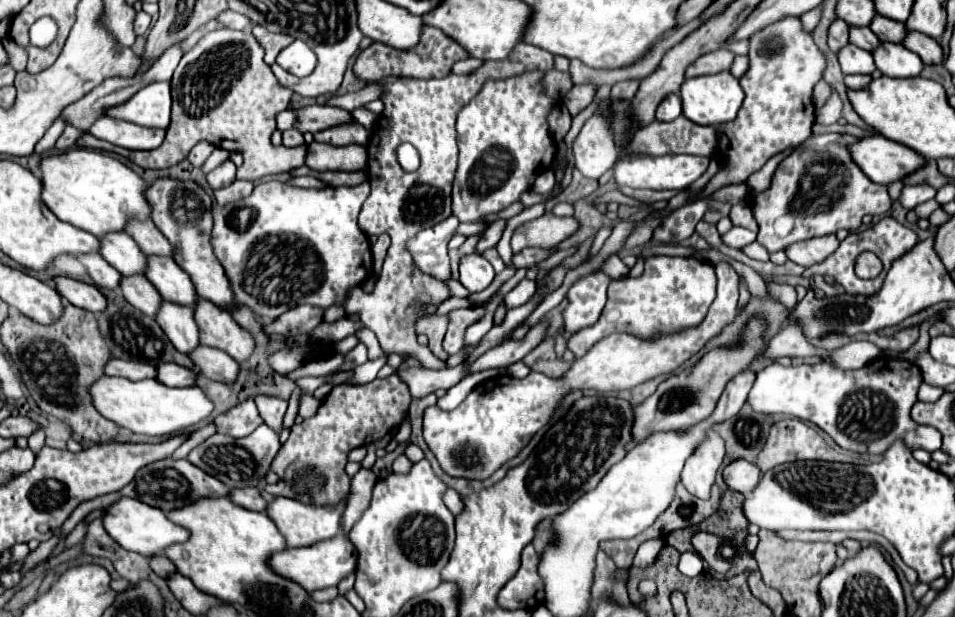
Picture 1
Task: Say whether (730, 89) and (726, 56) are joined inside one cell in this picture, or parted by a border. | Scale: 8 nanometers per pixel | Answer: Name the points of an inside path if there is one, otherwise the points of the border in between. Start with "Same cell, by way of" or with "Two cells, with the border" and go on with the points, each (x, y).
Two cells, with the border (686, 78), (692, 79), (693, 77), (712, 75), (720, 73), (721, 71), (730, 70)

